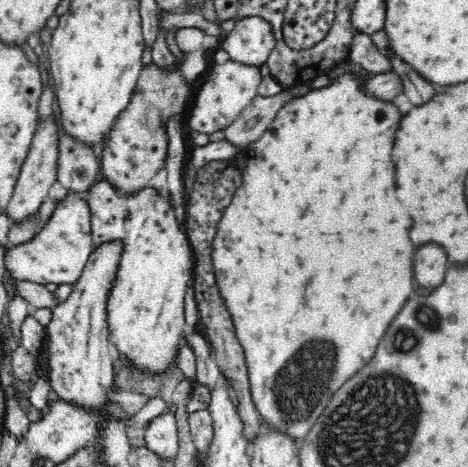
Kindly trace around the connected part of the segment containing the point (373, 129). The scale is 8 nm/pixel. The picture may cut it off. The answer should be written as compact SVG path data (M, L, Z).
M352 72L342 74L332 79L325 87L310 90L306 95L294 95L286 101L276 117L268 125L268 129L258 141L250 143L243 151L246 167L242 172L243 178L240 189L234 193L234 199L226 213L220 219L218 233L212 245L212 263L214 276L218 284L219 294L226 304L234 324L236 338L245 353L247 376L251 398L260 414L261 419L277 429L280 433L301 441L318 421L320 413L326 409L330 397L348 381L354 373L366 367L374 353L376 345L381 343L382 335L386 333L392 319L404 307L412 293L412 257L416 247L410 243L410 219L408 207L398 201L398 185L396 173L392 165L392 145L394 145L394 131L398 129L402 115L392 103L382 103L363 91L361 77Z

